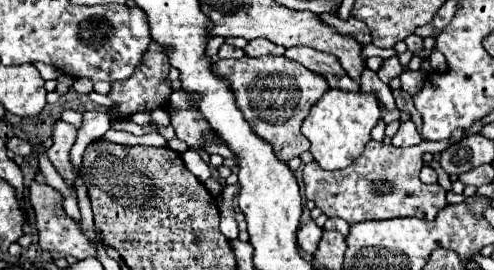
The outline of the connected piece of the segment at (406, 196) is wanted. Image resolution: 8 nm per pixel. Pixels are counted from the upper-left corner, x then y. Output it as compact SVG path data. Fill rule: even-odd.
M370 140L364 154L354 160L348 168L326 172L318 162L304 166L304 188L306 198L316 202L316 206L328 218L344 218L348 224L366 222L366 220L388 220L398 216L416 216L416 218L434 218L438 210L446 206L446 190L438 184L420 182L418 174L424 166L422 154L443 152L448 142L420 142L410 148L396 148L392 144Z

